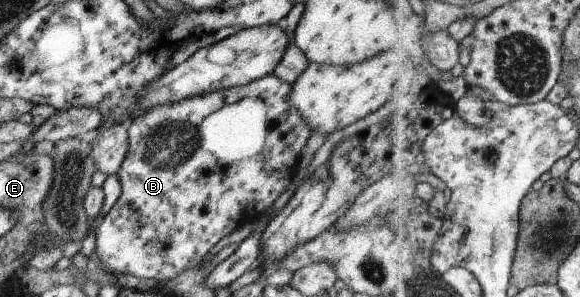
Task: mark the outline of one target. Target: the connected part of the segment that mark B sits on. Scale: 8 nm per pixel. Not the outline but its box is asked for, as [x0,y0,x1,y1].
[94,74,311,281]

